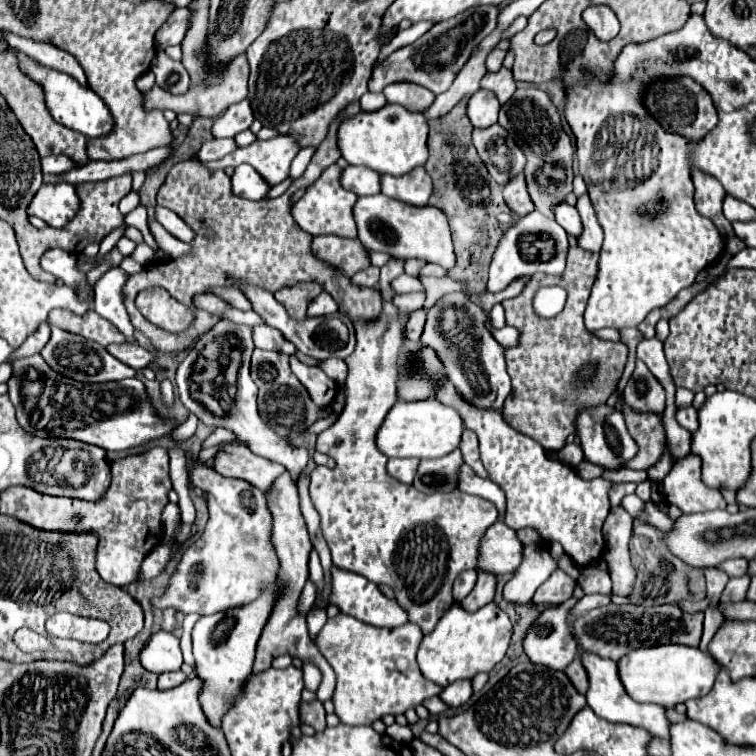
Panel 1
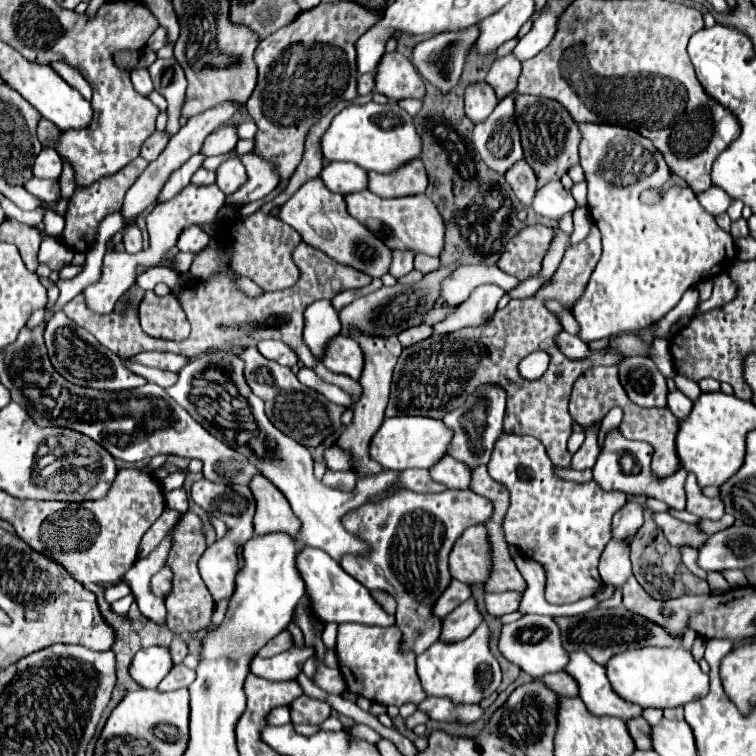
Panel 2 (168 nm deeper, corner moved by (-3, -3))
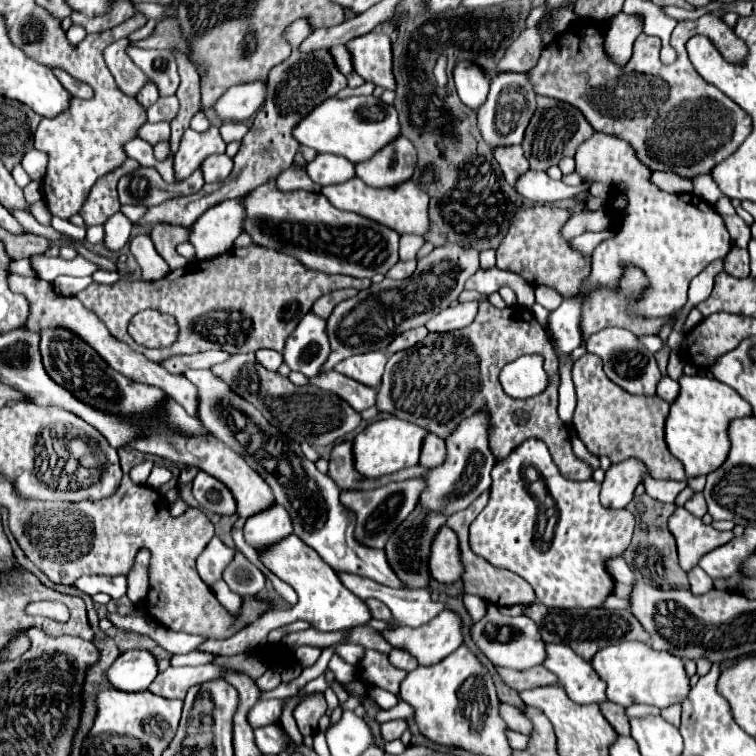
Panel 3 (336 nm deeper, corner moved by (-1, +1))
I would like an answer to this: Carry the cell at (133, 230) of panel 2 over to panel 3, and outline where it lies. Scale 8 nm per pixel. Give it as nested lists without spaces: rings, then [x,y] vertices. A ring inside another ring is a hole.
[[[140,234],[130,240],[130,252],[140,264],[144,280],[158,280],[170,272],[166,260],[156,252],[152,240],[146,234]]]

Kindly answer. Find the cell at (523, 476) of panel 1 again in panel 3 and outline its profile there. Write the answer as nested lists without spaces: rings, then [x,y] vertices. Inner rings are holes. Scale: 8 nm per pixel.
[[[538,438],[524,440],[518,448],[514,448],[506,458],[498,460],[492,468],[492,488],[490,488],[490,502],[482,514],[470,526],[470,546],[472,550],[490,560],[494,566],[502,566],[514,570],[518,576],[530,582],[536,592],[538,602],[546,604],[548,608],[596,608],[602,606],[604,598],[612,594],[614,580],[606,570],[606,560],[612,556],[622,554],[634,532],[634,516],[622,508],[606,508],[600,504],[598,498],[600,484],[594,480],[568,480],[564,478],[556,464],[548,454],[548,446]],[[530,466],[538,472],[538,480],[544,482],[546,496],[544,500],[532,494],[528,470]]]

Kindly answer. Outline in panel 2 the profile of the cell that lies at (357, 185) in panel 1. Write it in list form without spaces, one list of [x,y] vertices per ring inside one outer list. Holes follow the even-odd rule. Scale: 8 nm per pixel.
[[[330,162],[328,166],[322,168],[320,178],[324,186],[328,186],[328,190],[338,192],[342,196],[360,192],[368,186],[366,170],[352,162]]]

